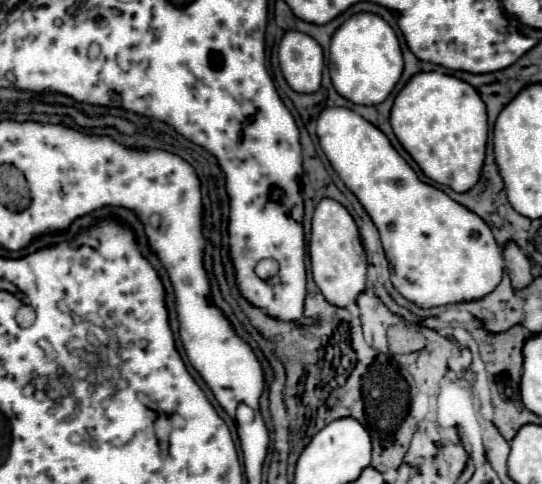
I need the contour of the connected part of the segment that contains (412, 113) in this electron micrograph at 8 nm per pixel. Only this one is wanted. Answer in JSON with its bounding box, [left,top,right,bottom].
[390,71,488,193]

